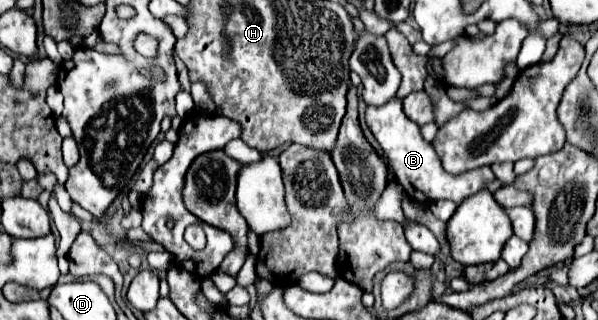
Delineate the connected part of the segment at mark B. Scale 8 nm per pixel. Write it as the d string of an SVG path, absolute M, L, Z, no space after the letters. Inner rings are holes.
M391 99L389 103L385 103L381 107L367 107L365 121L367 121L373 137L377 139L377 143L383 149L383 159L393 169L393 173L395 173L397 181L401 183L401 187L405 189L405 193L417 203L429 203L429 201L437 201L437 199L451 199L459 205L463 199L467 199L473 193L485 189L485 185L495 179L495 175L489 167L471 169L471 171L461 173L461 175L449 175L441 167L441 161L435 155L433 145L427 143L421 137L419 125L413 123L411 119L407 119L407 115L403 113L403 107L401 107L399 99Z

